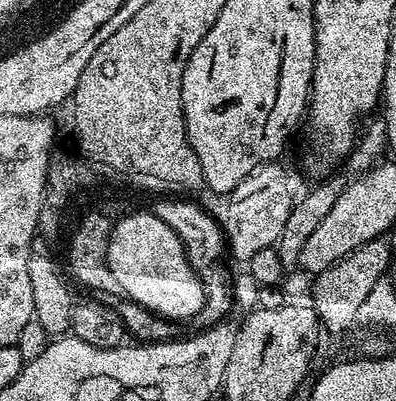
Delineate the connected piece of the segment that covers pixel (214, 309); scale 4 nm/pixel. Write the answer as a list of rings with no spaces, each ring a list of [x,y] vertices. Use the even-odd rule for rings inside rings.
[[[165,196],[157,199],[151,206],[151,211],[156,214],[167,226],[171,226],[176,236],[184,246],[185,256],[193,272],[200,278],[204,286],[205,300],[203,306],[189,321],[190,331],[198,333],[214,325],[222,323],[233,306],[233,280],[227,264],[229,249],[222,225],[197,205],[187,202],[185,198]]]

